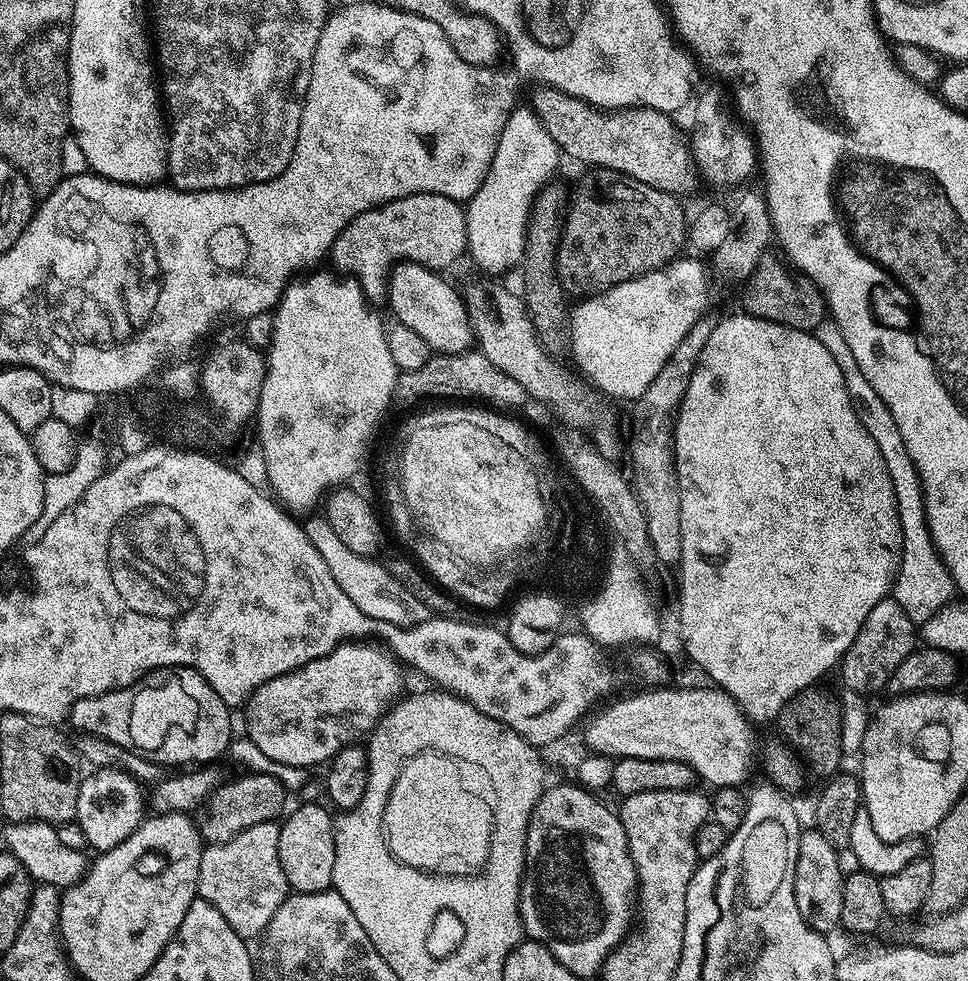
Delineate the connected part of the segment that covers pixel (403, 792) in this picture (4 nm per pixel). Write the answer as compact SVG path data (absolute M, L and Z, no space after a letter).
M425 750L412 756L404 764L388 795L383 816L385 840L388 843L388 848L403 864L410 865L412 868L422 869L433 874L451 875L455 870L457 875L473 875L483 867L488 858L489 838L492 837L492 806L494 803L493 783L490 781L489 771L486 770L484 764L477 760L460 759L454 755L446 755L442 750Z

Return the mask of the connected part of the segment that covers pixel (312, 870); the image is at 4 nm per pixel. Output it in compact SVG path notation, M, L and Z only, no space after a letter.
M300 804L290 812L283 817L278 834L278 858L289 889L292 892L329 891L334 878L333 813L328 813L320 804Z

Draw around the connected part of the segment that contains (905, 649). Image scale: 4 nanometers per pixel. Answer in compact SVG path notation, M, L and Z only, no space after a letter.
M886 598L866 614L866 622L854 634L854 642L846 650L839 662L838 673L845 689L856 691L864 697L871 697L871 692L884 692L890 678L898 666L912 653L918 644L918 628L907 616L906 610L893 598Z

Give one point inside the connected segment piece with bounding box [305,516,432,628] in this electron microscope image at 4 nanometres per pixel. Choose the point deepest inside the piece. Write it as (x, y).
(370, 586)

